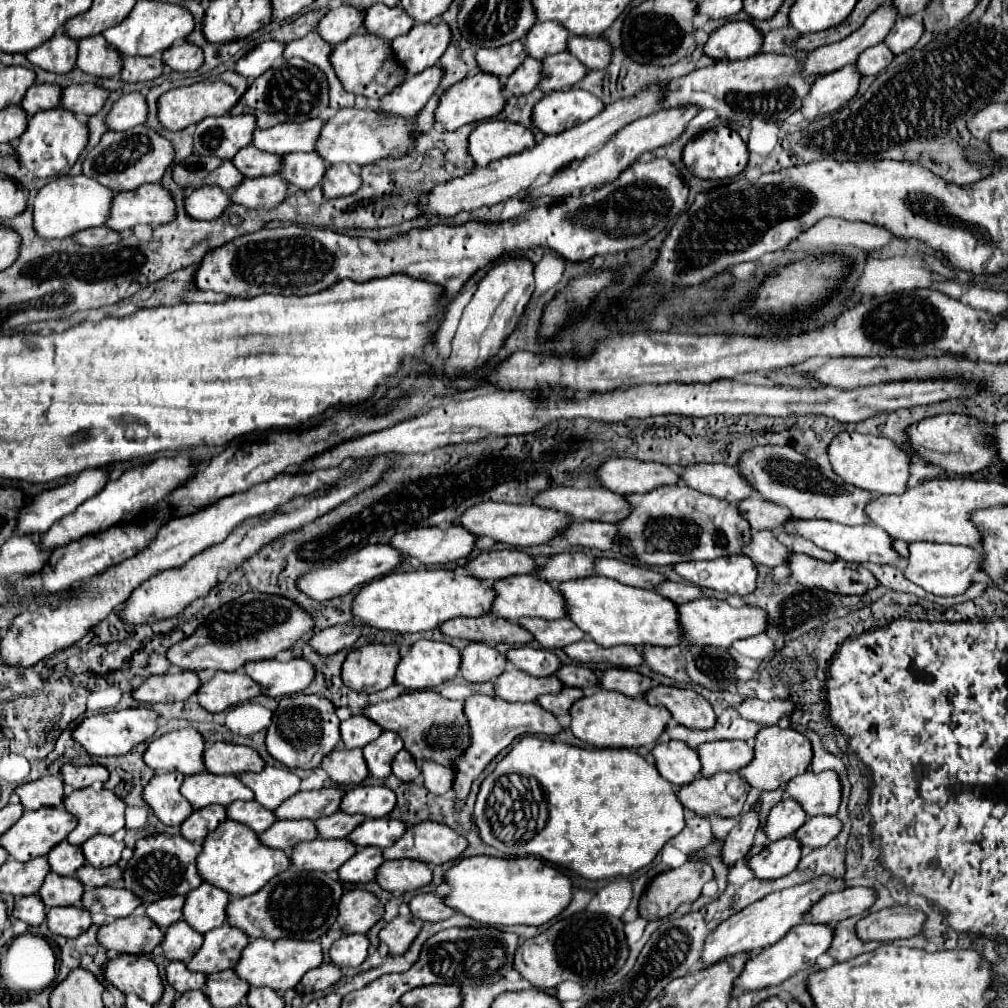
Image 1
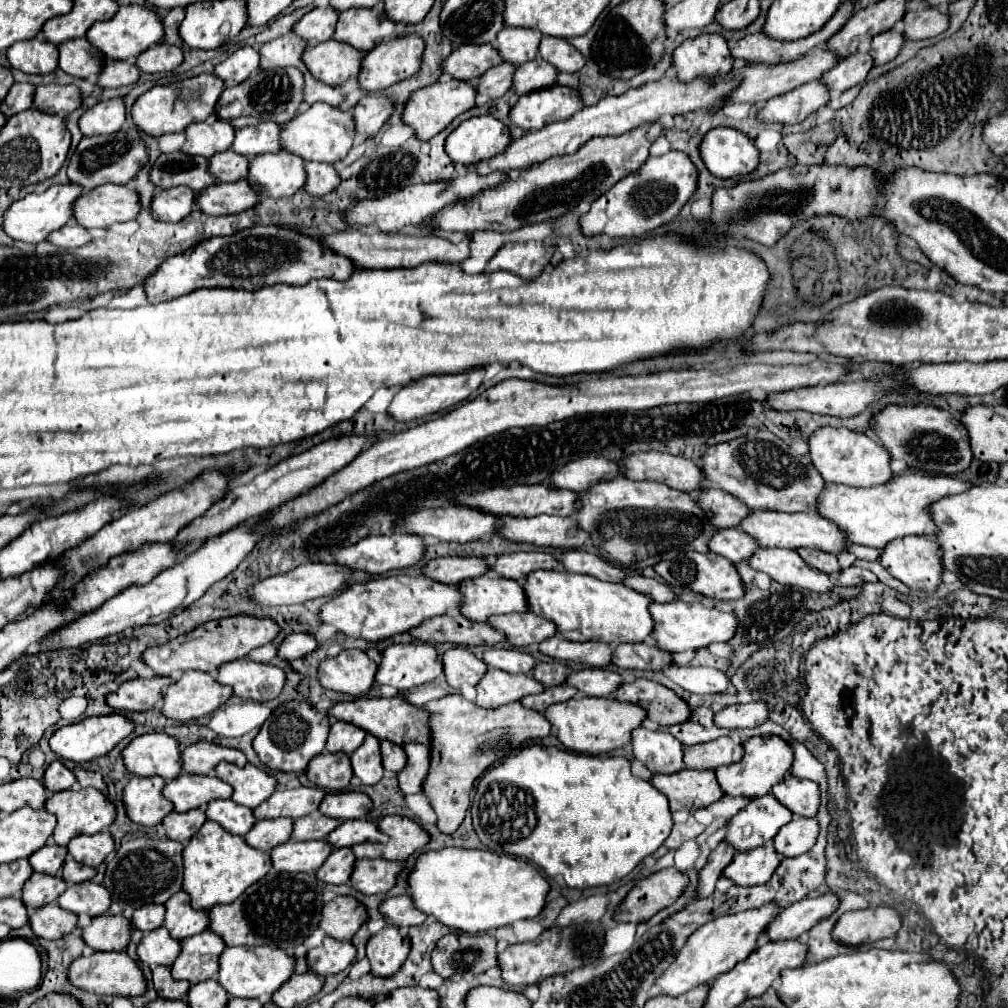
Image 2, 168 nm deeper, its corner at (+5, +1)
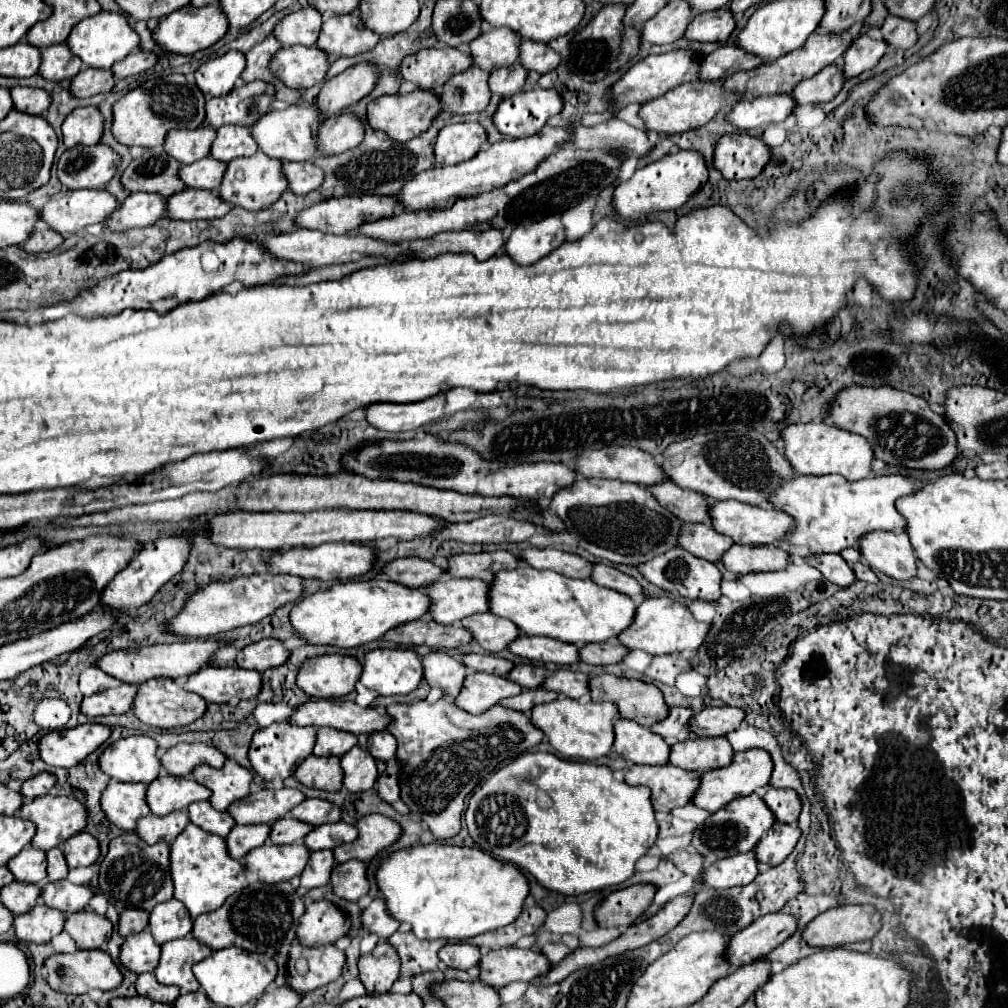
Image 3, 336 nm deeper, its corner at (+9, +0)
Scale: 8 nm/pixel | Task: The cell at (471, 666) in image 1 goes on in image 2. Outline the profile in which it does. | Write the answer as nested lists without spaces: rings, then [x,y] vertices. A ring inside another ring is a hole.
[[[456,646],[450,648],[444,656],[444,674],[452,688],[460,688],[462,684],[478,684],[488,670],[482,658],[476,658],[468,648]]]

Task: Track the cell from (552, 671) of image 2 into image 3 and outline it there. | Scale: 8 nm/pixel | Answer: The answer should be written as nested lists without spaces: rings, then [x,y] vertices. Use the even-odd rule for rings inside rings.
[[[514,665],[506,675],[510,681],[518,683],[522,689],[536,689],[542,685],[544,669],[536,665]]]

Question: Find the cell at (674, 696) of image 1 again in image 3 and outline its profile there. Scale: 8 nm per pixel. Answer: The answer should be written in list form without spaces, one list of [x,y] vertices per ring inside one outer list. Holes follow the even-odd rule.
[[[598,675],[588,681],[592,701],[610,701],[618,707],[620,717],[650,727],[668,715],[668,707],[658,687],[614,675]]]

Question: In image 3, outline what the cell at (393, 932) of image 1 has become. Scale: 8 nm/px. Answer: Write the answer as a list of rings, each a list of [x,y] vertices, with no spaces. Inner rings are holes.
[[[380,941],[372,953],[368,955],[362,955],[360,961],[358,961],[358,969],[360,969],[360,981],[364,983],[368,995],[382,995],[382,993],[388,993],[392,989],[392,983],[398,979],[400,975],[400,957],[396,953],[396,949],[386,943],[386,941]]]

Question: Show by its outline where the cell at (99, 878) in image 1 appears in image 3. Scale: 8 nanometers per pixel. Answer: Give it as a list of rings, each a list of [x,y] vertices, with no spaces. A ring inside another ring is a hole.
[[[58,847],[46,851],[46,861],[48,861],[48,879],[50,881],[66,879],[68,865],[66,865],[66,859],[64,859],[64,855],[62,855],[62,851]]]

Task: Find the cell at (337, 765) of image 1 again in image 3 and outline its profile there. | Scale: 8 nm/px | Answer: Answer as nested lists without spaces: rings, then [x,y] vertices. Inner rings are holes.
[[[308,755],[296,769],[296,779],[314,789],[322,791],[340,791],[342,787],[342,767],[338,757],[314,757]]]

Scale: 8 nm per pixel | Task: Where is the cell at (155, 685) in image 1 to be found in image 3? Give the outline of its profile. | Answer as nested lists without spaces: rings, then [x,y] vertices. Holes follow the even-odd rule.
[[[120,685],[114,689],[100,691],[96,695],[84,697],[80,711],[86,717],[100,717],[100,715],[122,715],[132,709],[132,701],[136,697],[136,685]]]

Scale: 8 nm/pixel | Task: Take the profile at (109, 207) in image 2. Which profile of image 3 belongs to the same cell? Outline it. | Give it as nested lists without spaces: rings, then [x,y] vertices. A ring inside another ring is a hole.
[[[76,189],[76,191],[66,191],[66,193],[56,193],[48,199],[48,203],[40,209],[40,219],[48,223],[50,229],[58,231],[64,238],[63,244],[45,255],[50,253],[60,253],[72,249],[84,235],[100,235],[108,231],[104,227],[104,219],[118,207],[118,201],[114,195],[110,195],[104,189]]]

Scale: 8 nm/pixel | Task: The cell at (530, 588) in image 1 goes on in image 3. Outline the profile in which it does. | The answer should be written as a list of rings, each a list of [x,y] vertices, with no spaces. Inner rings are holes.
[[[440,579],[424,587],[430,597],[428,615],[440,625],[452,625],[468,615],[488,611],[488,583],[476,579]]]

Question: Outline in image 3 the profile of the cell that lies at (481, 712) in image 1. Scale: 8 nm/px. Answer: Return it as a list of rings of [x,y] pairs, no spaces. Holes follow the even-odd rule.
[[[438,699],[434,703],[392,703],[386,713],[390,717],[388,731],[398,739],[400,799],[408,805],[410,815],[422,821],[436,839],[458,835],[464,799],[488,773],[542,741],[542,731],[530,723],[528,715],[502,705],[472,715],[446,699]]]

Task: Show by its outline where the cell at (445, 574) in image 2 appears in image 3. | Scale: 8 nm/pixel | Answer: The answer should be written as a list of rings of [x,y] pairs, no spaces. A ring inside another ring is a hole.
[[[400,557],[382,567],[382,573],[390,581],[396,581],[412,589],[420,589],[434,583],[438,575],[442,575],[442,571],[444,571],[442,567],[420,557]]]

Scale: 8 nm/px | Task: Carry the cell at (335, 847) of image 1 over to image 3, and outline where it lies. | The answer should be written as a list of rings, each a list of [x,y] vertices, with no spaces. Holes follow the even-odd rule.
[[[264,843],[244,857],[244,869],[248,873],[256,873],[260,881],[274,885],[280,881],[290,881],[292,877],[300,875],[302,869],[306,867],[308,857],[310,849],[306,849],[304,843],[292,845]]]

